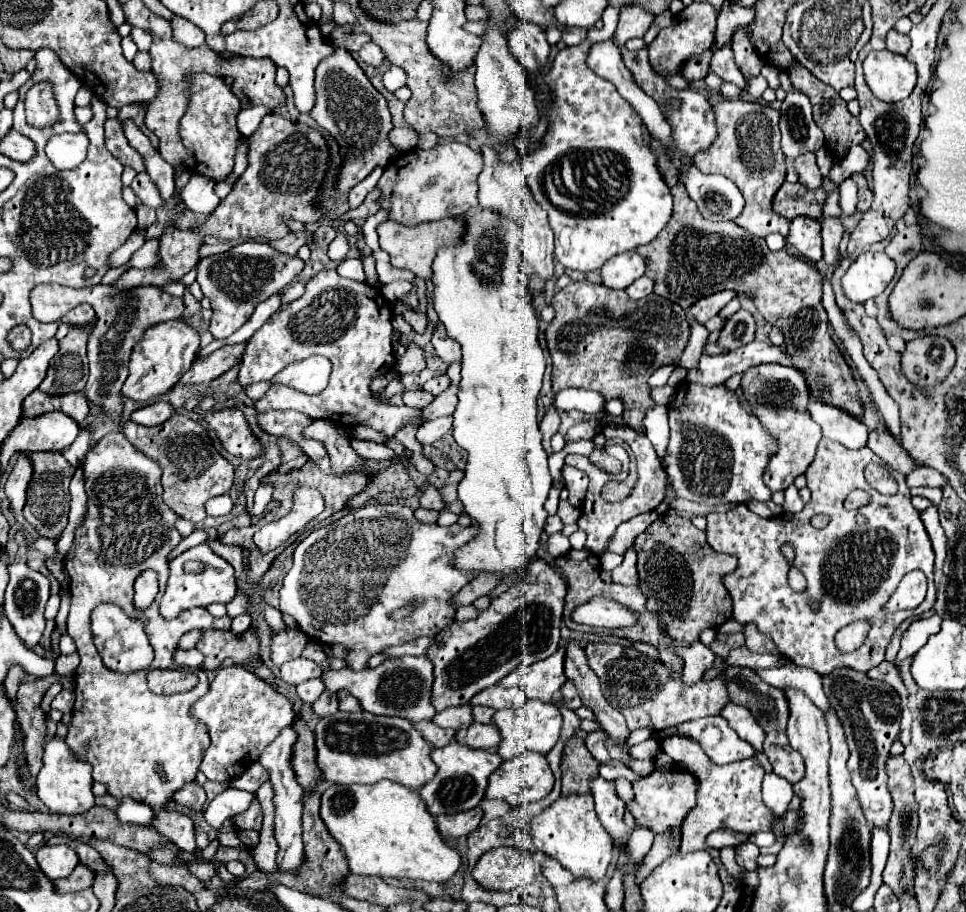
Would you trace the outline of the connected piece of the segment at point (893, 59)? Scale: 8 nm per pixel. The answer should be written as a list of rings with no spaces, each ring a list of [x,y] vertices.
[[[882,49],[864,59],[864,77],[878,99],[894,103],[912,93],[916,85],[916,67],[904,55]]]

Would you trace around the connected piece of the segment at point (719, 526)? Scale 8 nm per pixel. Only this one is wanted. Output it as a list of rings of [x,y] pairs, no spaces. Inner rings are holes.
[[[822,439],[814,461],[804,475],[808,489],[812,489],[812,499],[800,513],[782,513],[778,517],[764,519],[752,513],[748,505],[740,503],[726,513],[706,515],[706,537],[714,551],[730,553],[738,559],[736,571],[724,577],[724,585],[734,601],[732,617],[736,621],[742,625],[754,623],[760,633],[772,637],[774,645],[786,659],[796,665],[810,667],[820,675],[826,675],[836,667],[852,667],[866,673],[884,661],[884,651],[896,625],[934,607],[936,587],[932,543],[920,519],[920,511],[910,503],[905,475],[874,457],[868,447],[846,449],[836,441]],[[868,463],[880,463],[888,469],[898,483],[896,495],[880,495],[866,483],[863,471]],[[854,489],[870,493],[872,499],[868,505],[860,507],[860,511],[844,511],[844,499]],[[816,513],[830,517],[830,523],[824,529],[810,525],[810,519]],[[858,513],[868,519],[864,525],[856,523]],[[786,541],[794,545],[794,567],[806,575],[808,587],[804,593],[794,593],[788,585],[786,575],[790,565],[780,551]],[[914,569],[920,569],[928,579],[928,593],[922,605],[914,611],[880,613],[888,597],[896,591],[900,579]],[[810,599],[820,601],[818,611],[812,611]],[[866,617],[872,619],[872,629],[864,645],[850,655],[842,655],[834,645],[834,635],[850,621]]]

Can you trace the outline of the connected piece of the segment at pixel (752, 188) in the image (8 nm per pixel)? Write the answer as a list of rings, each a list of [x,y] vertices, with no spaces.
[[[720,101],[714,107],[718,139],[706,149],[694,155],[694,165],[702,173],[720,173],[730,177],[742,195],[746,197],[746,209],[742,217],[738,217],[738,225],[756,237],[766,237],[770,233],[780,233],[788,237],[790,219],[780,217],[772,211],[772,197],[786,177],[786,157],[780,147],[780,129],[778,119],[780,113],[770,105],[750,103],[750,101]]]

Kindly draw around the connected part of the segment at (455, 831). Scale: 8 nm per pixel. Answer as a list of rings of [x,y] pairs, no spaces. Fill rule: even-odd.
[[[474,807],[470,811],[462,811],[462,813],[438,815],[436,823],[438,823],[438,831],[444,835],[444,839],[450,839],[450,837],[460,837],[460,835],[470,835],[472,831],[476,831],[482,817],[484,817],[484,811],[480,807]]]

